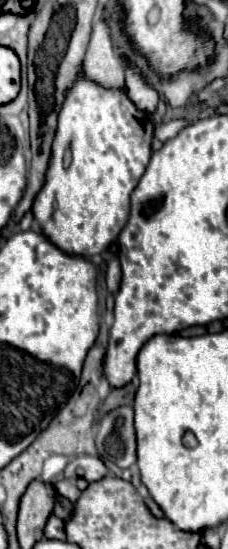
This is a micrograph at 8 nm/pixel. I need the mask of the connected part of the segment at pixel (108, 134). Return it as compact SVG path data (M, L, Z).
M81 74L77 84L73 84L73 88L67 92L53 140L47 180L33 202L33 218L37 220L41 234L59 250L73 256L91 258L109 248L125 226L129 216L129 196L149 164L151 138L151 116L137 110L123 90L103 90L99 84L85 80Z

